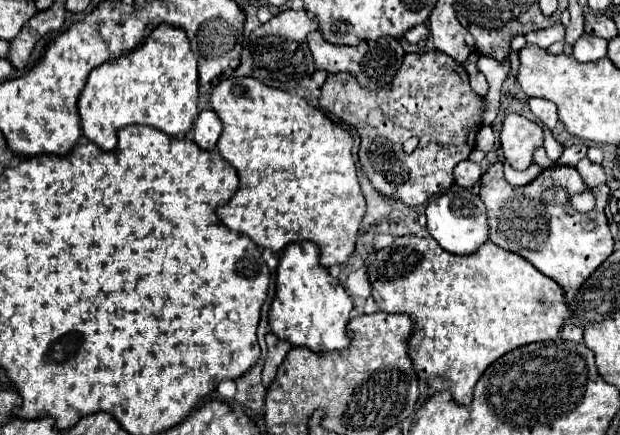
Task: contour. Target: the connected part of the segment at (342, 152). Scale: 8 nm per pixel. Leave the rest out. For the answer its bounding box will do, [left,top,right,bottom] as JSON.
[211,78,365,268]

